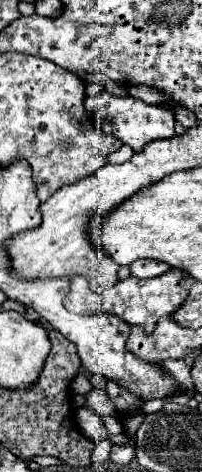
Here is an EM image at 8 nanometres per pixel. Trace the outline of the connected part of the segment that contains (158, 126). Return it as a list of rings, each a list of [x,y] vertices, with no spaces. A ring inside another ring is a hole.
[[[103,91],[95,97],[87,97],[87,113],[97,117],[107,117],[107,121],[113,125],[113,135],[121,143],[129,145],[133,151],[141,151],[149,141],[169,139],[175,135],[175,117],[169,109],[143,103],[141,99],[135,99],[129,95],[117,97],[117,95],[111,95],[109,91]]]

